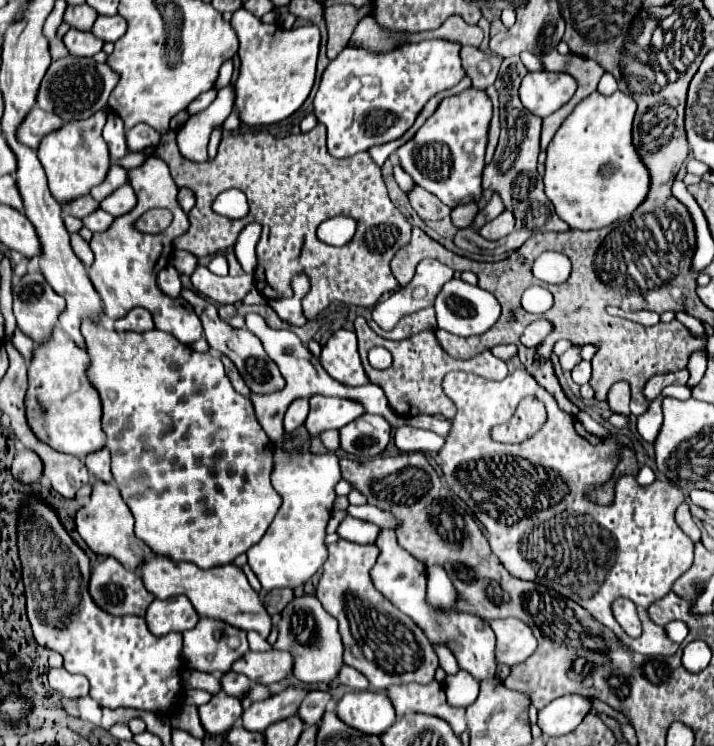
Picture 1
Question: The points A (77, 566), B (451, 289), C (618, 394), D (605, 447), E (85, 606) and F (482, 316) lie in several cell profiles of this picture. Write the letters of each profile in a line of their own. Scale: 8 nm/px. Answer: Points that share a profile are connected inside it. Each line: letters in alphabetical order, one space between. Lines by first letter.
A E
B F
C
D

